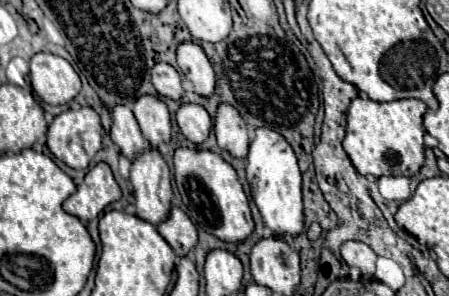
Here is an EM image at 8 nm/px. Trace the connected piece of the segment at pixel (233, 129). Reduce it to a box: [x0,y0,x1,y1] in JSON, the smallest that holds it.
[214,104,252,158]

